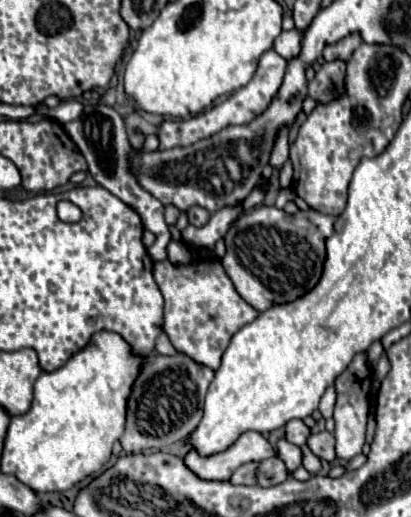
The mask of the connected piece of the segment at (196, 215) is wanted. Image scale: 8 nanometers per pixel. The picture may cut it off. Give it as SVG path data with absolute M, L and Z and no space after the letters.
M192 206L188 210L188 218L190 218L190 224L204 226L208 222L208 218L210 218L210 212L206 208L202 208L202 206Z

